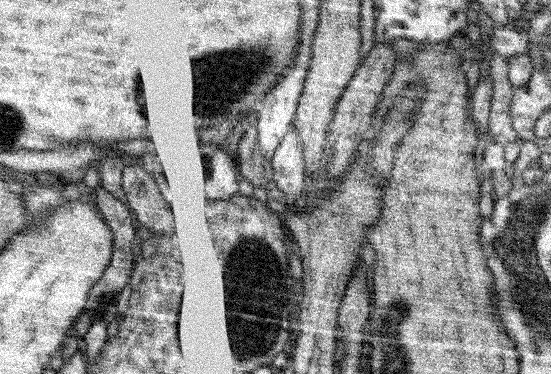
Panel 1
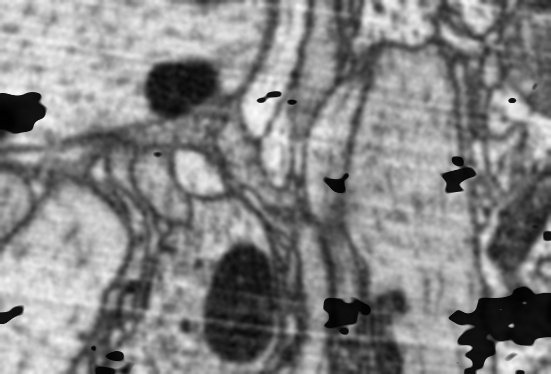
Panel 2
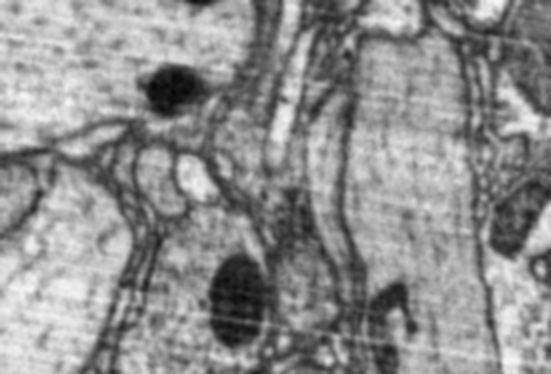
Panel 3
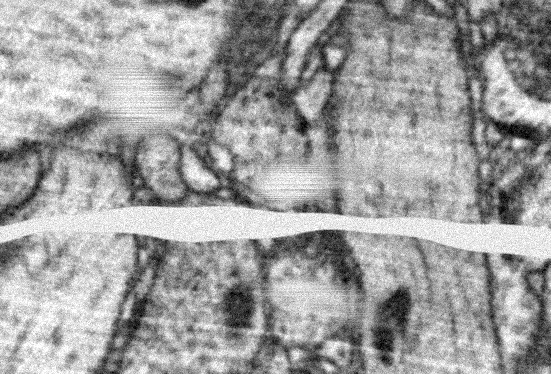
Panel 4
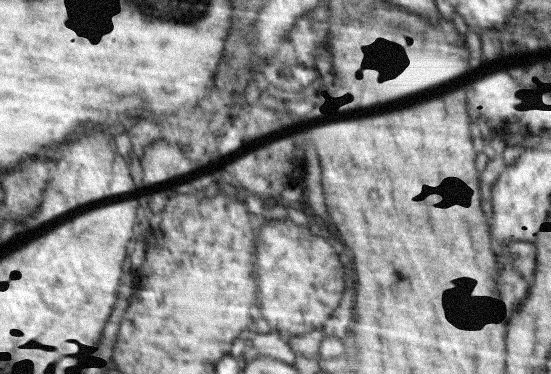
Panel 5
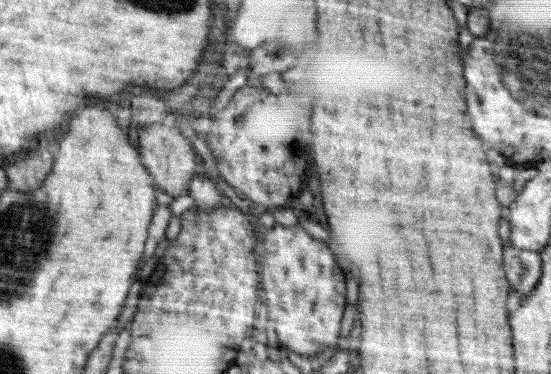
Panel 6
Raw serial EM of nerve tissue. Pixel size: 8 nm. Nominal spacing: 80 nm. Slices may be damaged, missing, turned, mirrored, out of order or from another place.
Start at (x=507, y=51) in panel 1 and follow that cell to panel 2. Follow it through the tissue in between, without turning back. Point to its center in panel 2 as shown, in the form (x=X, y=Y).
(x=468, y=45)

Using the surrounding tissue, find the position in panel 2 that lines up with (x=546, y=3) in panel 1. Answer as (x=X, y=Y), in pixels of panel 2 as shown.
(x=520, y=14)

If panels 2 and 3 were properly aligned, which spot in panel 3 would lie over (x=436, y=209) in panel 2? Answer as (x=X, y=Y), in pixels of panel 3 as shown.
(x=434, y=203)

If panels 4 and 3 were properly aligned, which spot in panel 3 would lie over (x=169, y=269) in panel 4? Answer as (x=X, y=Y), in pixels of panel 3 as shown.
(x=168, y=253)

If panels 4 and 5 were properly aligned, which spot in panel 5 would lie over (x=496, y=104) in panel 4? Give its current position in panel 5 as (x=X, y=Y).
(x=488, y=96)

